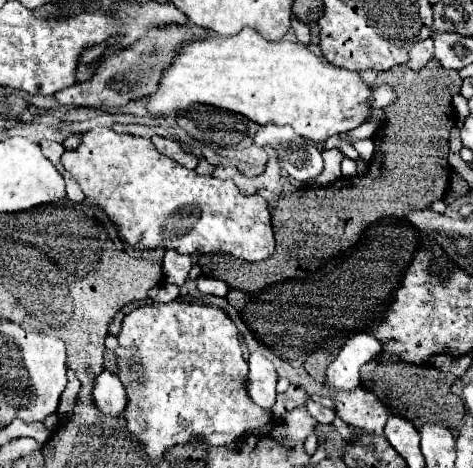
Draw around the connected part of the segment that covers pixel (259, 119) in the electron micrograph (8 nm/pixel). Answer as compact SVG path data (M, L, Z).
M247 27L233 37L211 35L207 39L187 43L175 57L173 65L165 69L157 93L149 95L145 101L149 111L165 115L175 115L177 111L189 109L195 103L213 105L219 109L241 113L259 125L265 125L269 121L279 125L291 125L297 135L319 145L325 143L331 135L347 133L357 125L365 123L371 117L371 99L373 89L363 83L359 73L327 63L325 59L313 55L301 43L291 43L283 39L265 41L261 35L257 35L257 31Z

